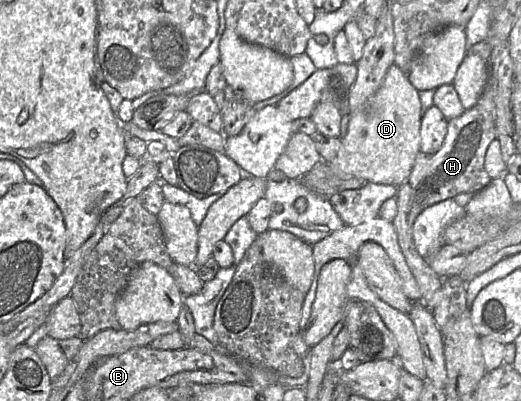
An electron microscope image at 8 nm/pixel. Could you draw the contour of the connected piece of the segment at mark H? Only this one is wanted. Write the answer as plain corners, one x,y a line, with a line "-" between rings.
477,105
461,116
448,121
447,134
441,147
432,154
419,152
410,175
398,187
397,214
392,222
400,249
421,292
421,302
429,309
441,299
440,278
418,254
412,239
412,226
416,217
427,207
452,199
461,193
475,195
486,188
491,178
484,169
484,158
490,143
496,139
495,123
489,114

